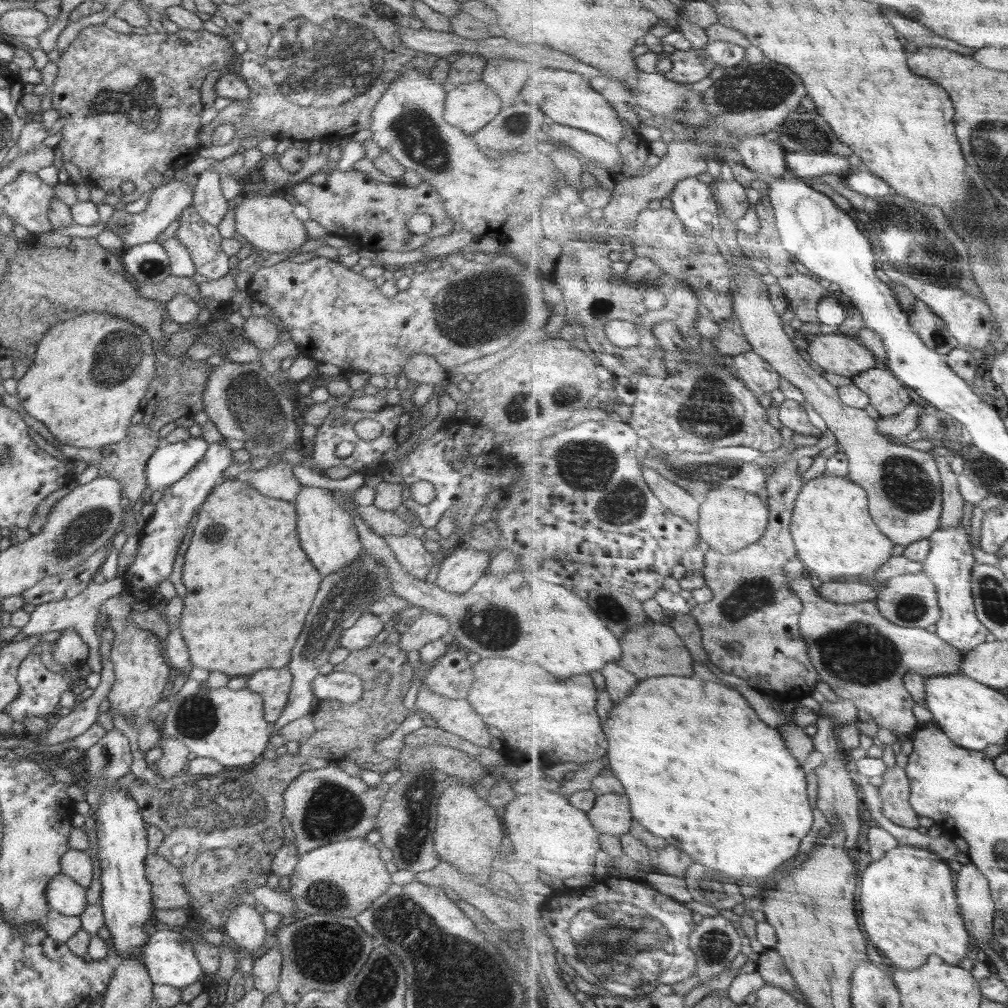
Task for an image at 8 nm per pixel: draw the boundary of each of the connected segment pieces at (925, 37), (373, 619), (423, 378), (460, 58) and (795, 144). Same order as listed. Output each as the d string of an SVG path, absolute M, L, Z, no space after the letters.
M882 6L882 14L890 18L890 20L894 22L894 26L898 26L898 30L900 30L906 38L914 40L918 46L942 46L942 48L950 48L950 50L960 52L960 54L974 54L974 52L976 52L976 48L970 48L970 46L964 46L964 44L960 44L960 42L956 42L956 40L944 38L944 36L932 32L926 24L916 22L916 20L910 20L910 18L898 14L893 8Z
M363 612L352 628L344 630L339 647L354 652L368 648L372 641L383 631L385 618L370 612Z
M429 354L412 355L403 368L403 373L409 380L418 384L445 384L448 374L438 361Z
M456 53L446 55L450 68L447 76L452 87L462 83L483 80L486 58L480 53Z
M793 112L776 131L781 133L779 142L787 152L828 152L846 157L855 154L852 146L840 142L828 120L818 112Z

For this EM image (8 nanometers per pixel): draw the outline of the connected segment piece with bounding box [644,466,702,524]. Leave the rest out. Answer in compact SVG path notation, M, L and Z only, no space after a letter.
M644 466L645 479L649 482L652 490L670 507L676 514L682 515L695 524L701 519L702 498L688 492L676 482L666 478L657 470Z

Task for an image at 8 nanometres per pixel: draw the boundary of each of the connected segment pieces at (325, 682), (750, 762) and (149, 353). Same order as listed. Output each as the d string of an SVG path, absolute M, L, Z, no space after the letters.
M340 671L319 674L312 680L312 691L319 700L333 699L342 703L356 703L363 696L364 683L360 679L359 676Z
M661 676L643 680L634 688L634 692L622 700L606 720L606 734L609 736L609 755L606 761L611 765L613 773L622 780L630 797L635 820L639 820L654 834L669 840L669 844L677 846L694 857L696 863L722 871L737 878L738 883L747 882L750 878L764 878L776 872L786 860L794 858L802 846L802 840L810 834L810 826L814 828L814 808L810 810L808 796L808 774L802 762L789 749L785 735L777 727L772 727L760 719L758 712L752 708L738 690L722 686L718 682L700 679L698 676Z
M84 313L48 329L37 344L33 363L17 381L17 397L24 410L43 422L62 444L74 448L102 449L126 438L132 426L130 418L141 409L156 369L155 348L142 327L110 313Z

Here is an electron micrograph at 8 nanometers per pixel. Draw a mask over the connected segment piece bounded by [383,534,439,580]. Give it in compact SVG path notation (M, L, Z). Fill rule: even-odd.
M384 535L398 562L414 578L425 580L425 576L439 559L434 552L424 548L419 535Z

